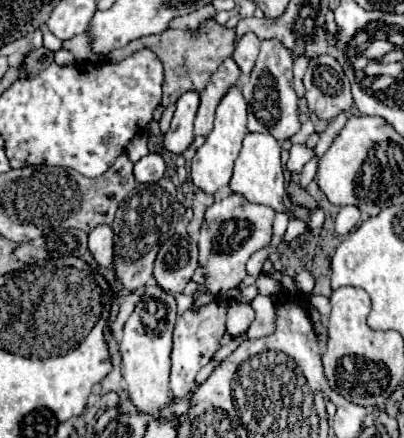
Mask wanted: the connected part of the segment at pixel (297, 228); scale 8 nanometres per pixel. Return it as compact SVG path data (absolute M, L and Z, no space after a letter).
M288 211L288 217L290 217L290 223L288 223L288 231L286 231L286 235L284 235L284 243L286 243L286 245L292 245L292 241L304 231L304 225L302 225L300 221L294 221L292 211Z

